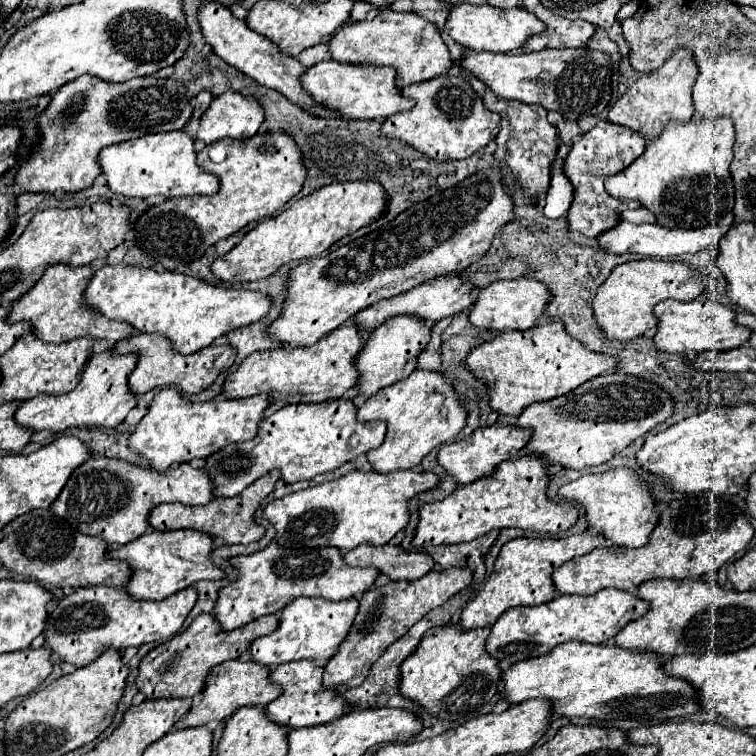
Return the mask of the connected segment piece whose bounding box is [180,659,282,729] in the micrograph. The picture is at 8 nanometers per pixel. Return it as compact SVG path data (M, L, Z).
M252 659L226 661L218 667L214 667L214 671L208 675L206 689L194 699L188 715L184 715L184 719L180 719L180 727L186 729L186 727L196 727L196 725L210 725L214 721L222 723L224 719L232 717L240 707L244 707L244 705L264 707L264 705L272 703L280 693L282 693L282 687L270 681L270 669L266 665L260 665Z

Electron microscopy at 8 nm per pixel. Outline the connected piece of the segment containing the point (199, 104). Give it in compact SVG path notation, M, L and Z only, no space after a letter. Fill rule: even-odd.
M200 91L200 93L196 95L196 99L194 99L194 115L192 115L194 121L200 119L200 115L208 109L208 105L210 105L212 99L214 99L212 91Z

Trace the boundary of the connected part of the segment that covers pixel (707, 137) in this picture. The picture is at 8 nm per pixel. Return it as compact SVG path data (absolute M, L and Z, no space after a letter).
M702 117L702 119L690 119L686 123L680 123L680 121L672 121L664 127L664 131L660 133L660 139L650 139L648 141L648 147L646 151L630 165L626 167L624 171L620 171L618 175L612 175L606 179L606 191L612 195L612 197L618 197L618 199L636 199L640 201L646 209L650 209L656 217L658 217L658 223L664 225L664 227L678 227L678 229L698 229L698 227L706 227L710 223L718 223L726 213L732 211L734 207L734 183L732 183L732 175L730 175L730 163L734 159L734 139L736 139L736 131L734 131L734 123L730 117Z

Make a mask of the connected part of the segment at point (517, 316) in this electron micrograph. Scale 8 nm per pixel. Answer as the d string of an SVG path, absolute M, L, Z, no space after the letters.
M520 277L520 279L504 279L488 285L486 289L480 289L478 301L474 303L474 309L470 313L470 321L476 327L488 329L488 331L510 331L510 329L530 329L538 325L540 317L546 311L548 301L552 299L552 293L548 287L536 279Z

